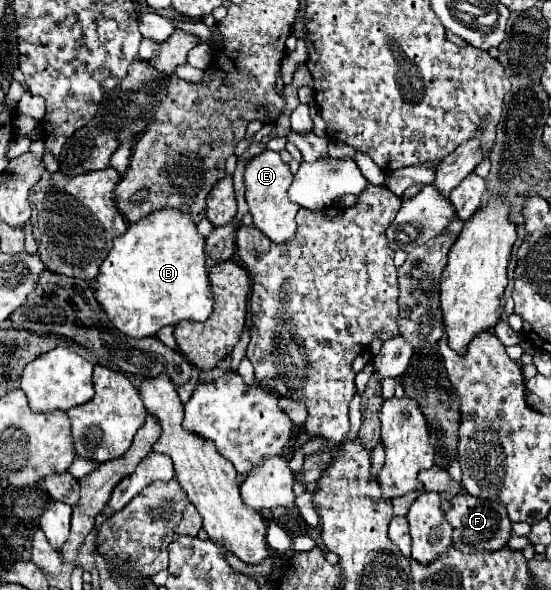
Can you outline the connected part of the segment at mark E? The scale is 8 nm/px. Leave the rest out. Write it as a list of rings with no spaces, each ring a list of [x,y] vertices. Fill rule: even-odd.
[[[266,150],[258,156],[254,156],[250,162],[246,162],[244,168],[244,186],[246,186],[246,202],[248,210],[252,214],[254,226],[260,228],[272,242],[288,242],[296,232],[296,212],[298,204],[290,202],[288,188],[292,184],[290,168],[282,162],[278,152]]]

